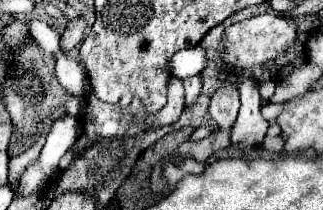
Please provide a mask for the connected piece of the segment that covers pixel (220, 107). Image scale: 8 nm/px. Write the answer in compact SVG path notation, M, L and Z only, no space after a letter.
M222 87L216 89L216 93L210 99L210 119L216 121L218 127L232 127L236 121L240 109L240 97L238 97L238 89L236 87Z

